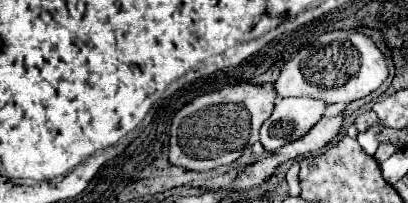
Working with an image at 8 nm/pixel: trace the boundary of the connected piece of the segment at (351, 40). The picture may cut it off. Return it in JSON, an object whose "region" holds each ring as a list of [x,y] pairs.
{"region":[[[335,30],[319,36],[317,42],[299,50],[297,56],[285,62],[275,82],[275,92],[277,98],[307,96],[323,100],[325,104],[349,104],[377,90],[387,80],[387,74],[385,58],[369,36]]]}

